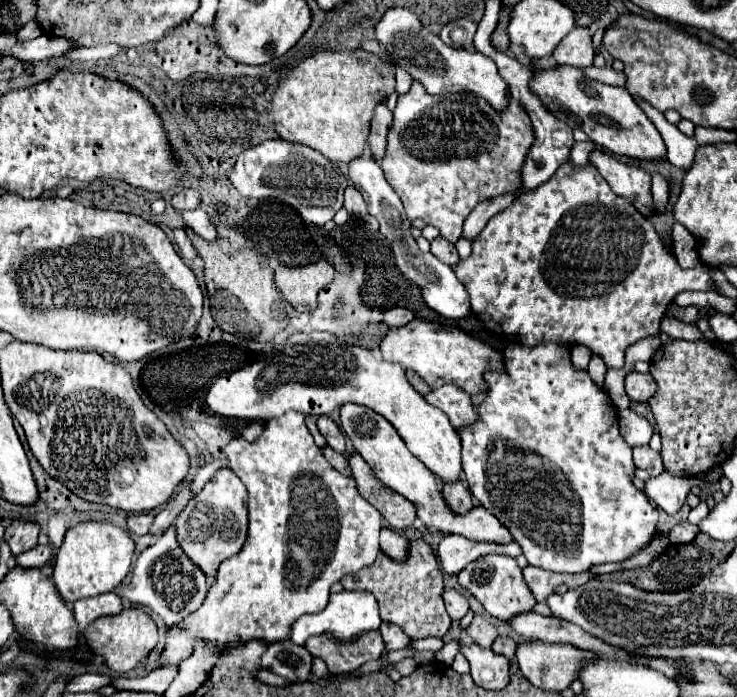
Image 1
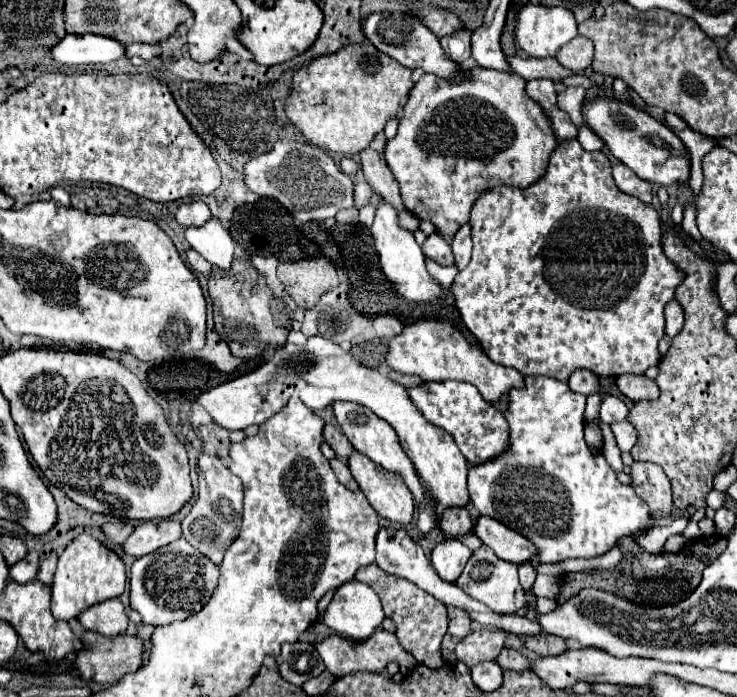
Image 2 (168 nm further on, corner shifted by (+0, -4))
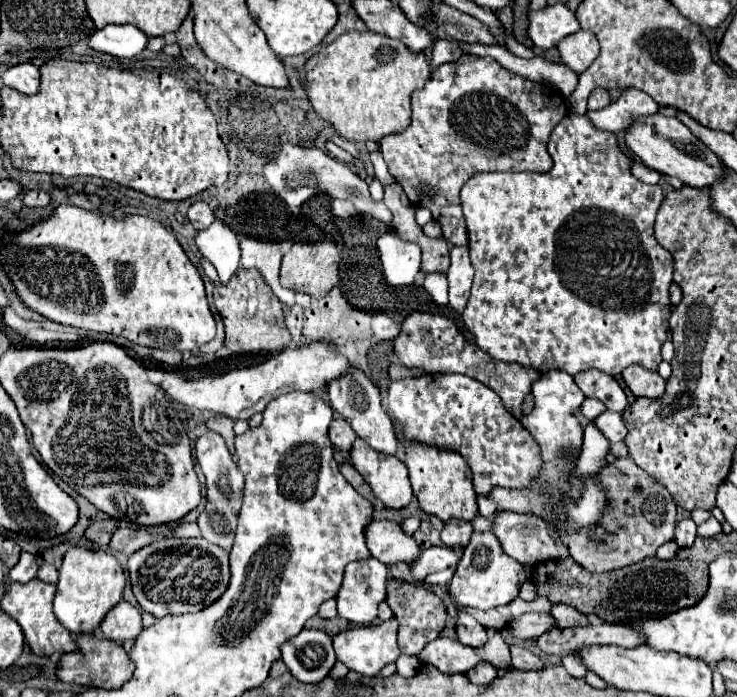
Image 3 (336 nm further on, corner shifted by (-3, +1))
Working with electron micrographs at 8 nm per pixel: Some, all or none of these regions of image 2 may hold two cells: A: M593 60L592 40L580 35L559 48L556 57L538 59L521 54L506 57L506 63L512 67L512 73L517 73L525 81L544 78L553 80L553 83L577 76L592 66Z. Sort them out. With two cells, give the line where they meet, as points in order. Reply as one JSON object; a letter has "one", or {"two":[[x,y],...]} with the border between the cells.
{"A":{"two":[[555,59],[566,67],[577,73]]}}

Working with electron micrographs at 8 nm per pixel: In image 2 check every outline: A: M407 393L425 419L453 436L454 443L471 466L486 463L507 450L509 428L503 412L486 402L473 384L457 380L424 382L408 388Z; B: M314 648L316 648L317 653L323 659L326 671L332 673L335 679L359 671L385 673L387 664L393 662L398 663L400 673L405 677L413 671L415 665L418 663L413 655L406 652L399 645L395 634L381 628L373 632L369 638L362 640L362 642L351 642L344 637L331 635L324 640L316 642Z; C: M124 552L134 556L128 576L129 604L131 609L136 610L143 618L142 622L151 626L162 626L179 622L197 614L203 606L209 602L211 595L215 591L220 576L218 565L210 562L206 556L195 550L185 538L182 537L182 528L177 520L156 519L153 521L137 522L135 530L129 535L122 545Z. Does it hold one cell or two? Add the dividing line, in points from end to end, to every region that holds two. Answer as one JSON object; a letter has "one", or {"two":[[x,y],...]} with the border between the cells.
{"A":"one","B":"one","C":{"two":[[181,537],[158,548],[135,559]]}}

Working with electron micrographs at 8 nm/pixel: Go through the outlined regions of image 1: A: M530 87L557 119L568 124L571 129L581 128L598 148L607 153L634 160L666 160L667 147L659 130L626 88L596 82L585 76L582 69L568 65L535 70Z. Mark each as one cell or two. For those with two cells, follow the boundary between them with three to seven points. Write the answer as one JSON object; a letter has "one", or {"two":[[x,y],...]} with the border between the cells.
{"A":"one"}

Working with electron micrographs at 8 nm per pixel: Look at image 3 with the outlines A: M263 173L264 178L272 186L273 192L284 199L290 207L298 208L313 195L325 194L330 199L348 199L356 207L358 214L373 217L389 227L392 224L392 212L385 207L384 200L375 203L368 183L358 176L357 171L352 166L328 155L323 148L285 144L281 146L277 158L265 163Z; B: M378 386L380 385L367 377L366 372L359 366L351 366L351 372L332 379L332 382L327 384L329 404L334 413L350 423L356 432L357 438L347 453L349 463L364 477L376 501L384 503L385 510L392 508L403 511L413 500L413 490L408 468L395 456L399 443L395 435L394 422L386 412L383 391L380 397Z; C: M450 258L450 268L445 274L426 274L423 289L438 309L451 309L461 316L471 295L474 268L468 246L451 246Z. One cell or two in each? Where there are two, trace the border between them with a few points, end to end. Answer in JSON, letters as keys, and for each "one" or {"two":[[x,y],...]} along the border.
{"A":"one","B":{"two":[[357,437],[359,436],[380,452],[394,455]]},"C":{"two":[[445,274],[448,284],[448,308]]}}

